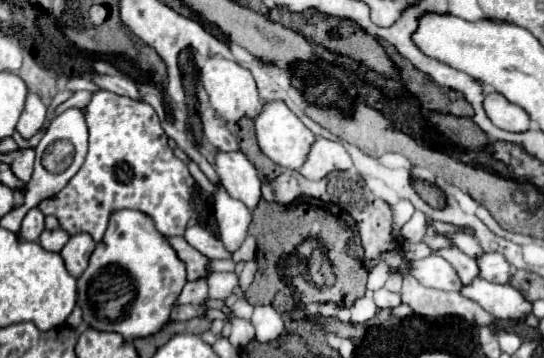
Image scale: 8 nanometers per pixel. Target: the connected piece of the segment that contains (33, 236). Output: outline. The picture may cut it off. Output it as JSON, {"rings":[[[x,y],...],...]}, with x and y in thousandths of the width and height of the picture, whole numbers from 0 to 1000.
{"rings":[[[59,581],[59,587],[44,603],[44,615],[40,615],[37,665],[40,665],[40,670],[59,670],[59,676],[66,676],[77,648],[81,648],[81,598],[70,592],[66,581]]]}

